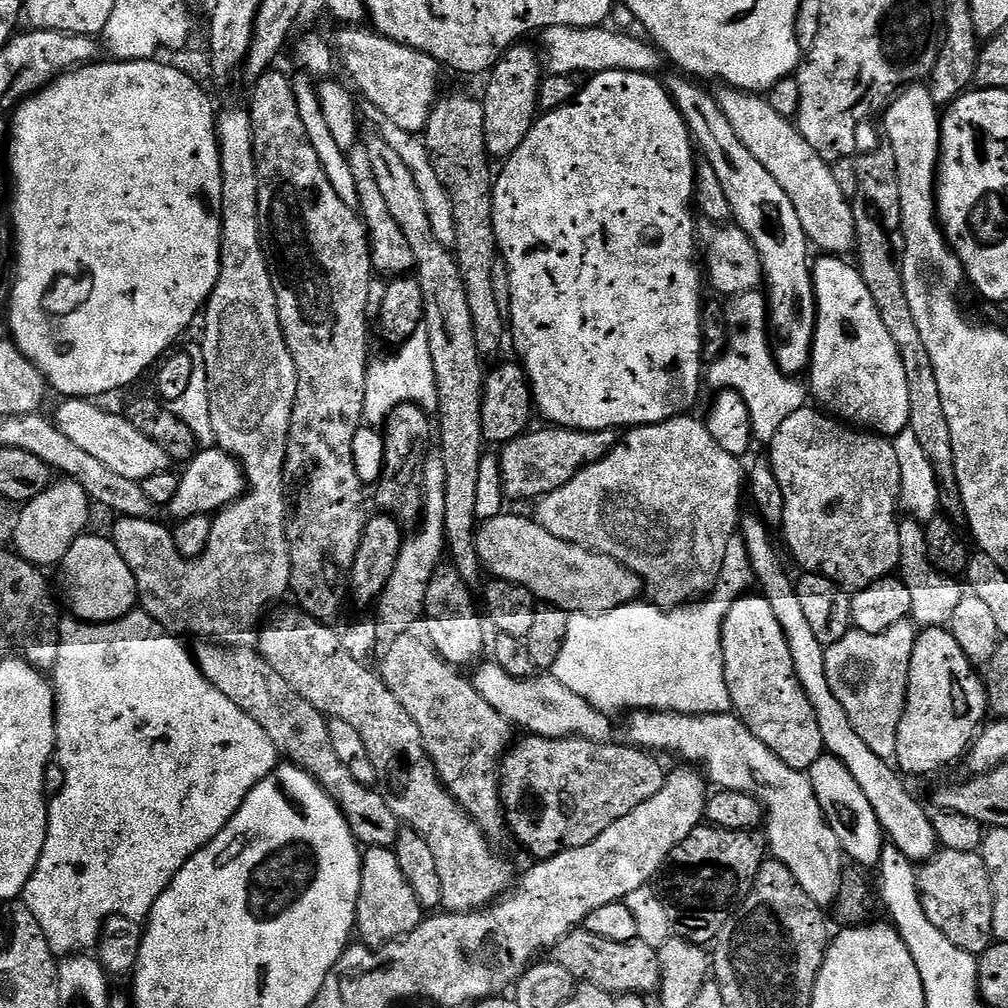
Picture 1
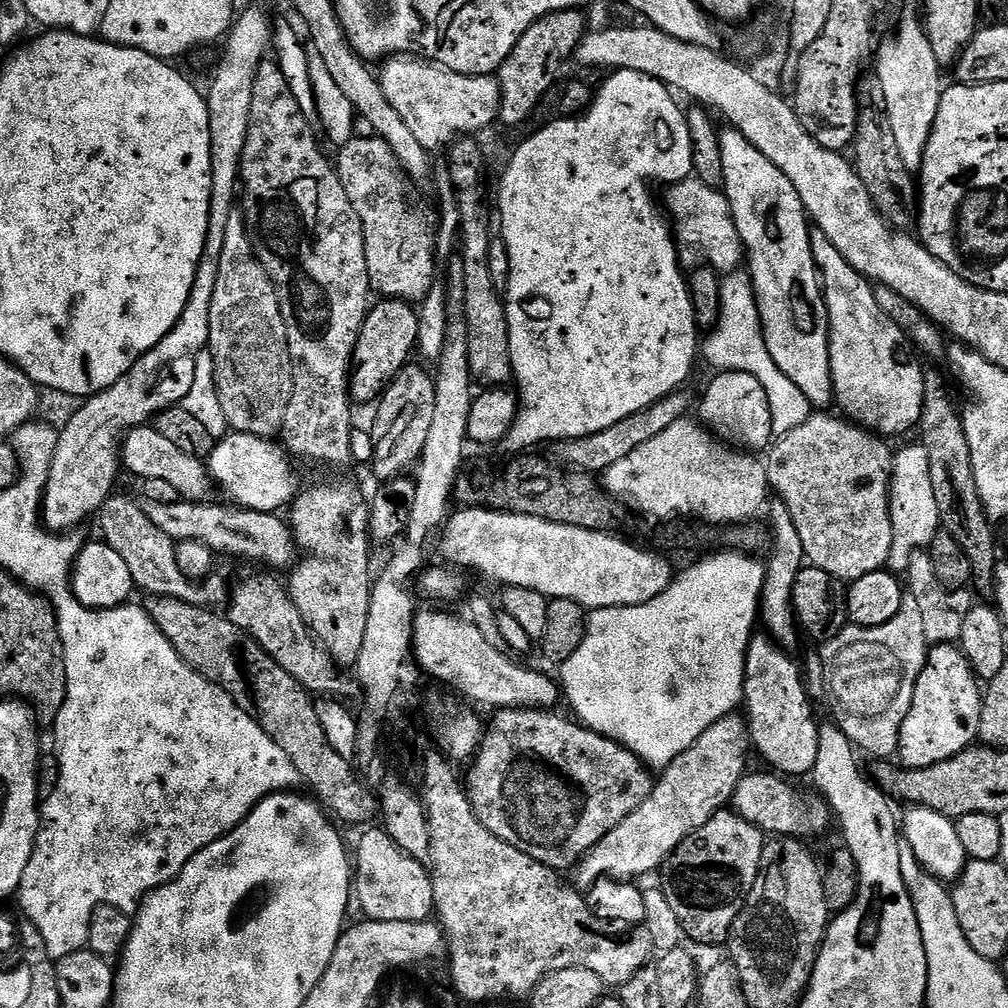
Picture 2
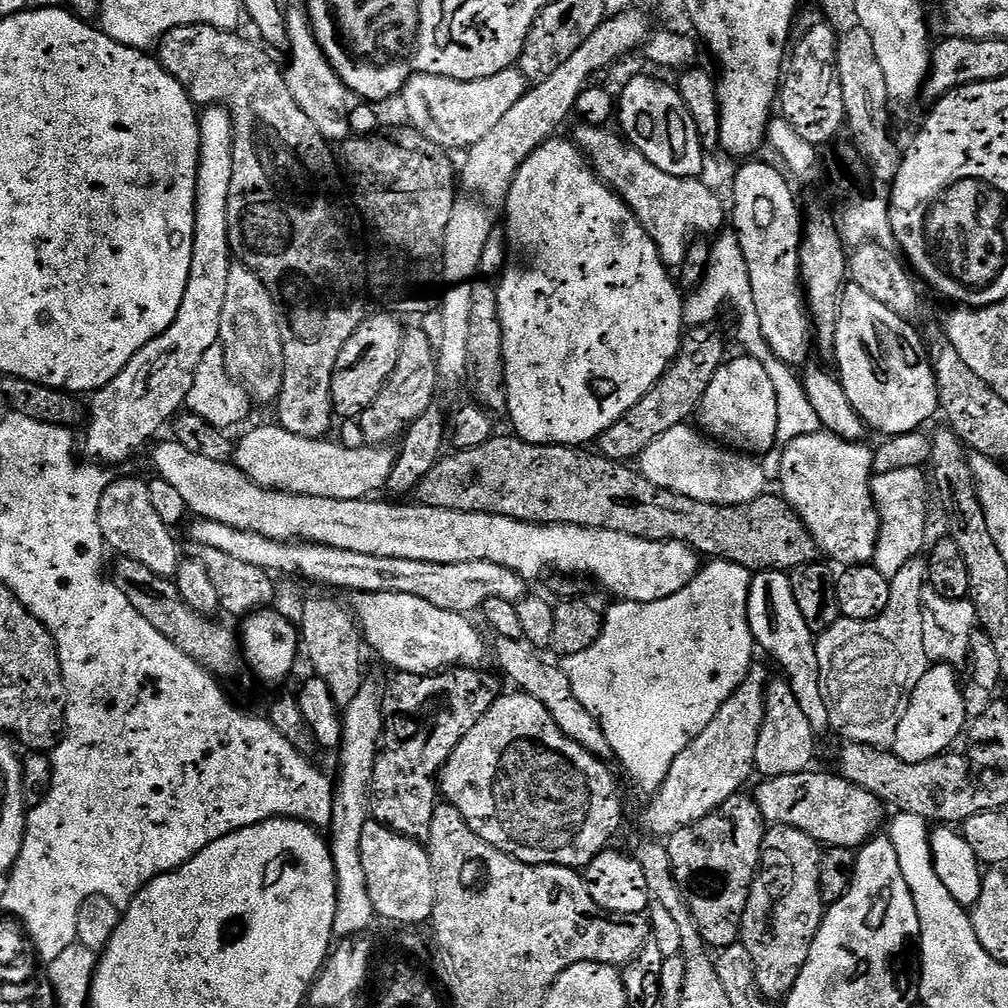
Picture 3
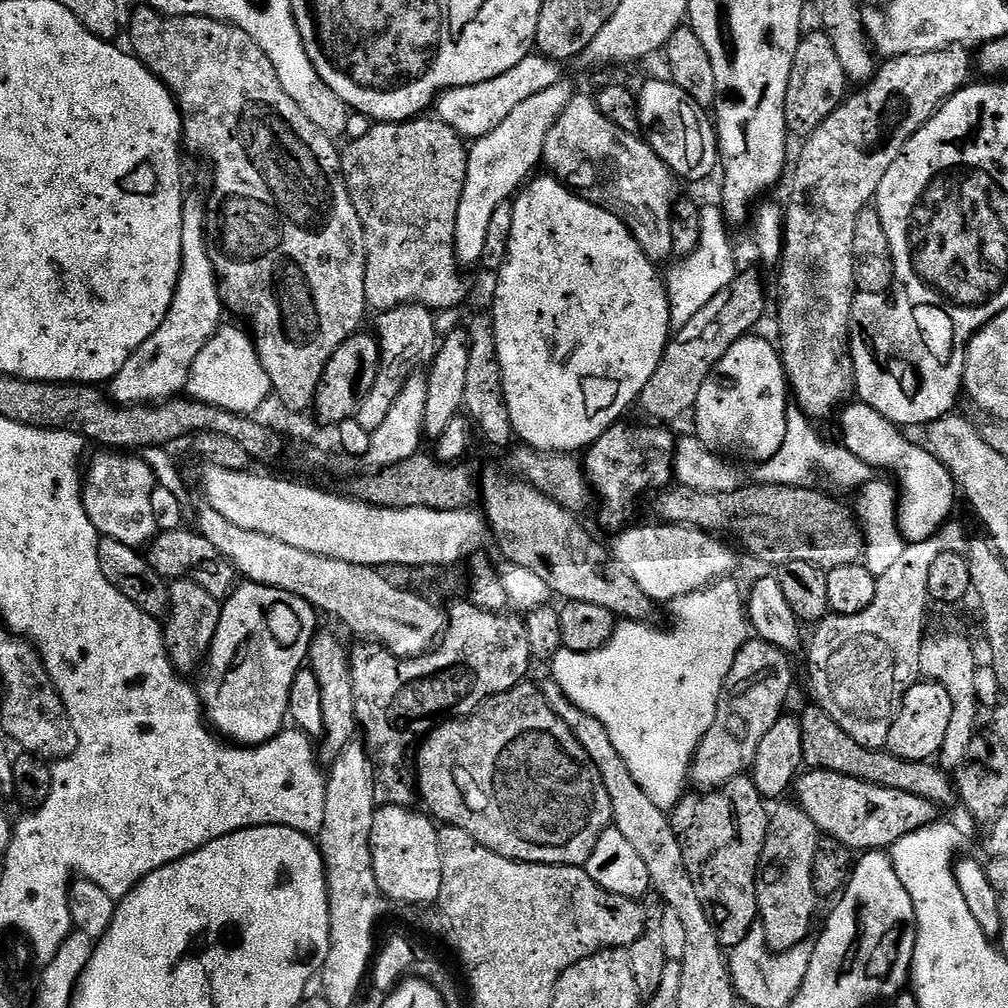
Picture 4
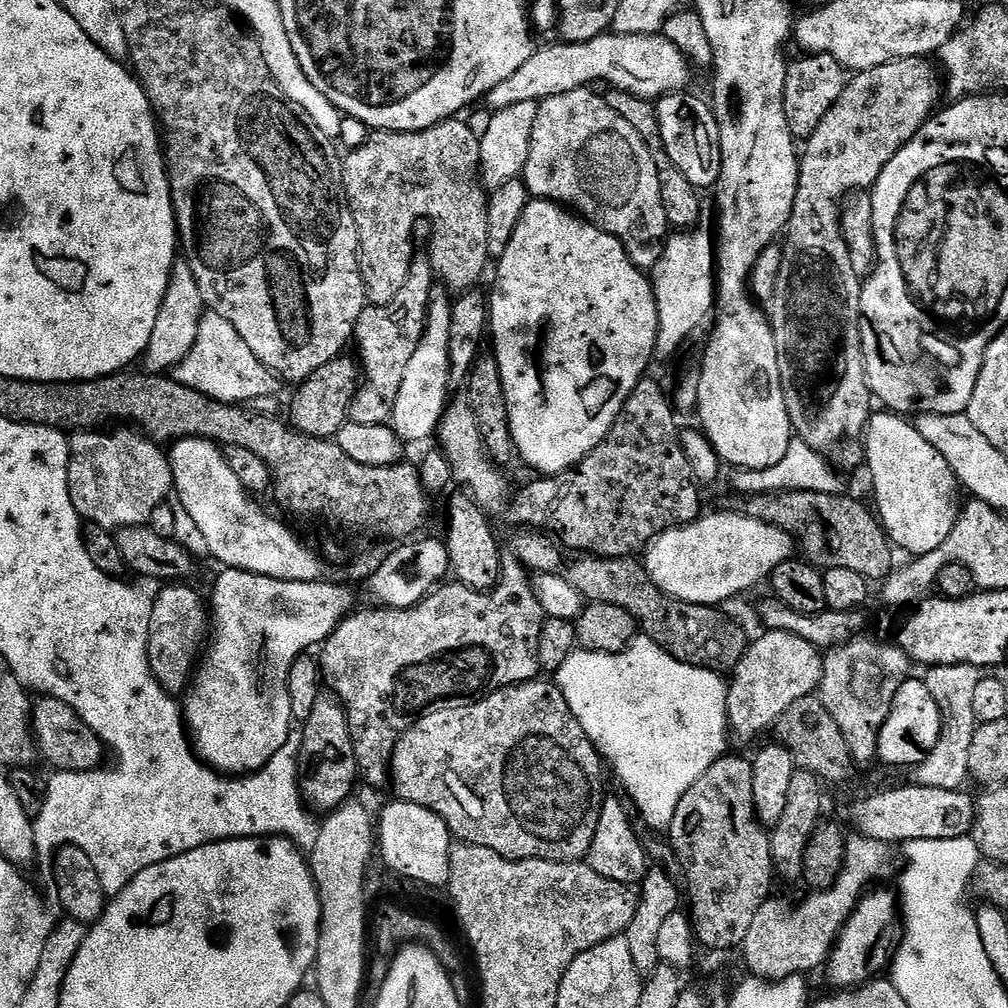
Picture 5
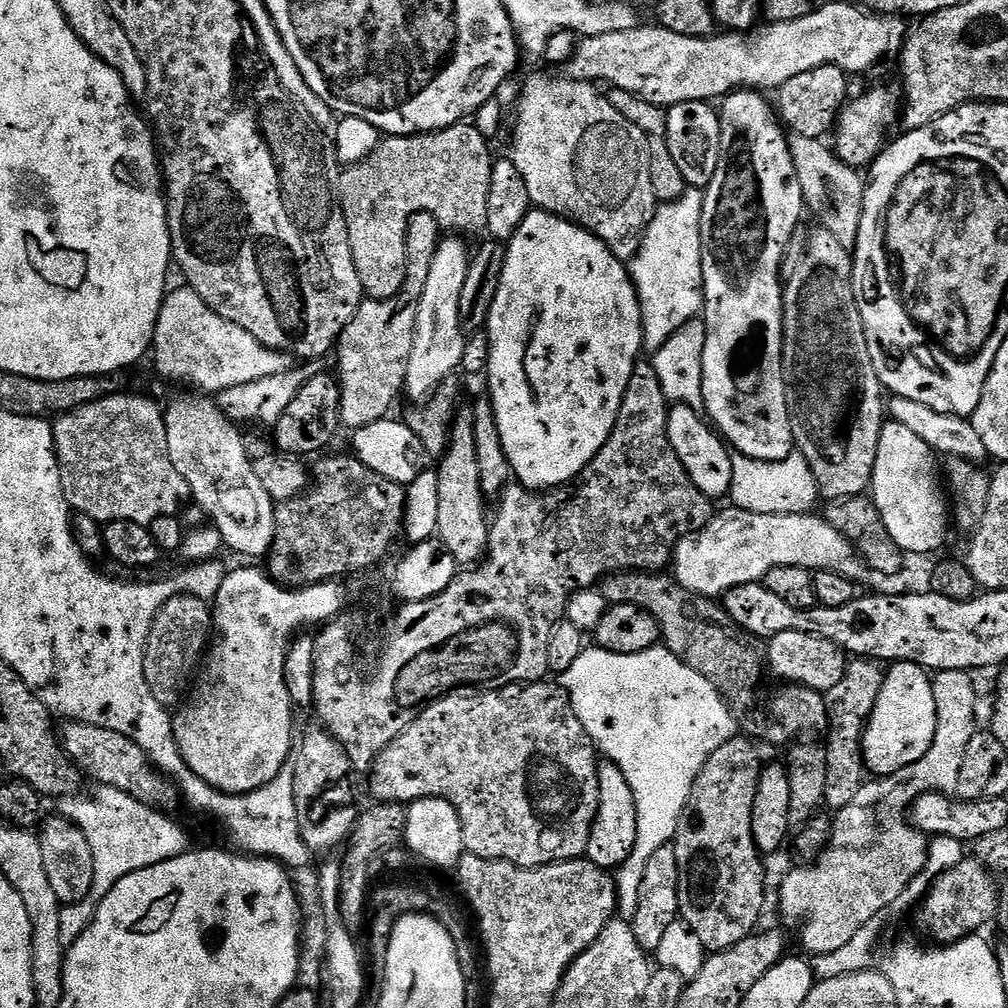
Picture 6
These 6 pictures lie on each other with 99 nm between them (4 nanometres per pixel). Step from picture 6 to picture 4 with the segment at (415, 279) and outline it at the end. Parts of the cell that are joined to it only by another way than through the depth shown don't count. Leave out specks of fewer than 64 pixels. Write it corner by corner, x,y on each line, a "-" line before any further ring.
420,303
398,305
375,317
374,335
380,344
380,369
378,378
374,378
374,386
370,386
364,395
364,401
358,406
354,417
362,430
376,432
378,426
386,422
386,414
390,414
390,406
394,406
398,394
402,394
406,382
431,365
438,351
435,318
434,312

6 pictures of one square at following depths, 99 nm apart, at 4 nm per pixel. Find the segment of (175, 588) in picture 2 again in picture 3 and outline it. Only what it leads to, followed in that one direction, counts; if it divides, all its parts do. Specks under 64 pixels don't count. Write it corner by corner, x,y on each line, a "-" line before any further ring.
113,479
104,488
104,493
98,506
98,522
100,533
104,536
105,545
112,548
121,557
142,562
154,570
154,574
175,577
178,555
176,556
176,540
172,537
173,529
163,524
154,510
150,498
148,484
143,480

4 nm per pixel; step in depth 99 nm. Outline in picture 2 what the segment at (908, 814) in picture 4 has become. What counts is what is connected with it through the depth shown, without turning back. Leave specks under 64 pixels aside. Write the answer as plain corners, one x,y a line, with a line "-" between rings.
749,771
740,779
730,801
731,807
739,816
746,818
746,822
750,822
754,827
759,828
761,832
772,838
808,838
804,836
812,836
827,830
828,820
830,824
830,809
823,798
811,791
809,791
810,793
796,792
795,786
792,785
795,783
779,778
774,774
768,775
772,776
766,776
762,772

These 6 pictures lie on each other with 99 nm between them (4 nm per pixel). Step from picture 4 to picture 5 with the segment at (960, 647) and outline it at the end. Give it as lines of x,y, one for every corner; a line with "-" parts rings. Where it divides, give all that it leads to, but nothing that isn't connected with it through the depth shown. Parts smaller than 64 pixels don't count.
955,664
954,666
938,666
937,668
928,668
923,673
922,679
926,690
934,694
934,702
938,702
938,710
942,718
942,734
938,738
938,746
930,750
930,754
921,764
915,765
914,776
915,783
922,786
934,786
942,790
954,790
955,788
963,789
964,783
969,783
968,766
970,764
970,746
974,746
974,734
977,730
976,719
974,718
973,695
978,686
982,675
981,669
970,666
969,664

